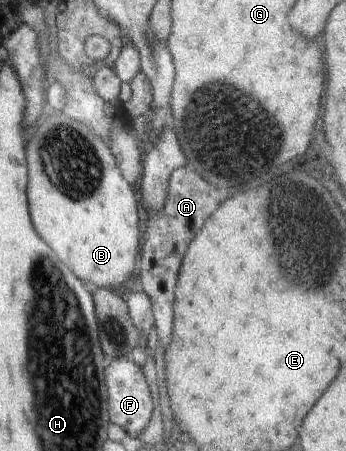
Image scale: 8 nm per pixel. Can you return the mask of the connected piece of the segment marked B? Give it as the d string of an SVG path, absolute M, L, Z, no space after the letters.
M52 111L52 116L34 130L26 144L28 160L28 206L30 218L38 236L58 254L58 258L82 280L92 282L98 288L118 292L128 288L128 281L137 272L143 237L143 215L140 210L137 189L130 186L106 144L94 134L88 124L76 122L63 112Z

